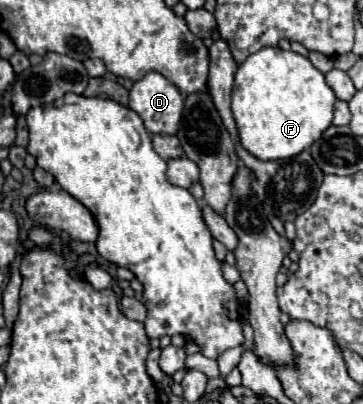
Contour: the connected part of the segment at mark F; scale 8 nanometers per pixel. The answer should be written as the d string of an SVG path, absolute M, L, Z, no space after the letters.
M264 47L236 71L232 111L242 147L262 161L288 159L308 149L330 127L336 95L314 65L292 51Z

